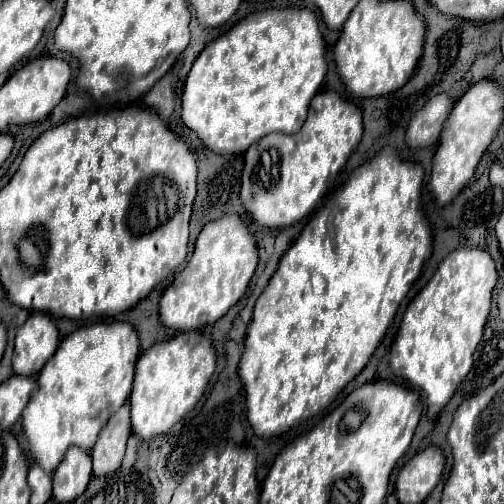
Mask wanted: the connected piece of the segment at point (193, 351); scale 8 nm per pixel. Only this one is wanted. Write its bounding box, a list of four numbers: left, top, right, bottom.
[130,331,216,439]

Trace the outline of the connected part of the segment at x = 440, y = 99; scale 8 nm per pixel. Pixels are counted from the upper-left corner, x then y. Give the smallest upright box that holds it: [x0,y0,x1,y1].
[406,93,454,147]

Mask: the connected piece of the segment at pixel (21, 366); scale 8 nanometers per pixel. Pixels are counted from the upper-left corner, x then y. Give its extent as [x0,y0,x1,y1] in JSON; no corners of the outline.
[14,311,60,377]

